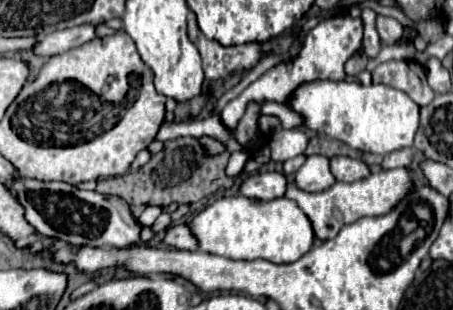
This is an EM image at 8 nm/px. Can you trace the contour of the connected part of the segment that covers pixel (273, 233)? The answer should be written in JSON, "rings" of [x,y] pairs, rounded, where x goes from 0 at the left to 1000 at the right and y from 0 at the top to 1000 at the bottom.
{"rings":[[[539,629],[490,635],[446,687],[437,687],[419,739],[437,790],[455,816],[490,823],[503,835],[587,835],[600,848],[649,848],[675,823],[693,784],[693,739],[684,706],[653,648],[618,635],[605,648],[547,642]]]}

